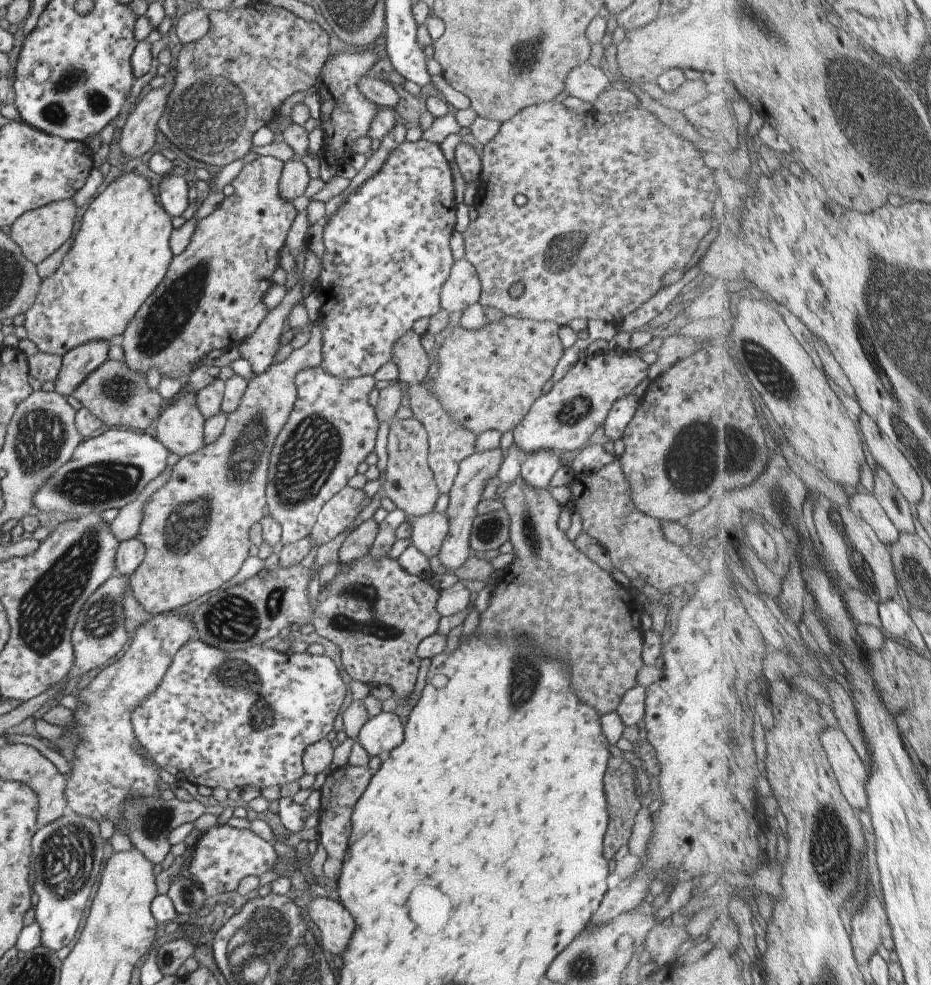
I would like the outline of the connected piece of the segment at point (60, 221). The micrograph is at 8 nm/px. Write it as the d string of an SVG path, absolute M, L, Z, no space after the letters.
M57 200L57 202L49 202L41 208L33 208L21 214L11 224L7 236L19 246L21 254L31 262L31 264L39 264L50 254L55 252L63 242L71 237L73 232L73 224L75 224L75 216L77 216L77 206L73 204L73 200Z

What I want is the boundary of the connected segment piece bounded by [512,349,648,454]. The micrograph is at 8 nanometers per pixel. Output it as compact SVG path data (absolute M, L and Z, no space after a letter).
M607 349L599 354L591 354L577 361L563 376L552 384L549 392L541 393L531 404L523 420L513 428L513 443L523 452L531 454L537 450L551 450L555 454L577 450L585 444L591 434L601 426L609 408L615 400L627 396L641 380L646 377L648 365L637 352L629 350Z

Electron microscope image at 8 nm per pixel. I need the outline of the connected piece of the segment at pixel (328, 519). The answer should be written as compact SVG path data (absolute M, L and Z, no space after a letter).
M347 486L339 490L317 514L317 520L308 535L309 540L314 542L311 548L313 546L319 548L345 531L370 501L359 488Z

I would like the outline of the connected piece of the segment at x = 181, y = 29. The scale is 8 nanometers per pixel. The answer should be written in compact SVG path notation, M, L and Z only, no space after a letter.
M205 9L182 10L174 27L179 46L193 44L205 36L209 28L209 13Z

